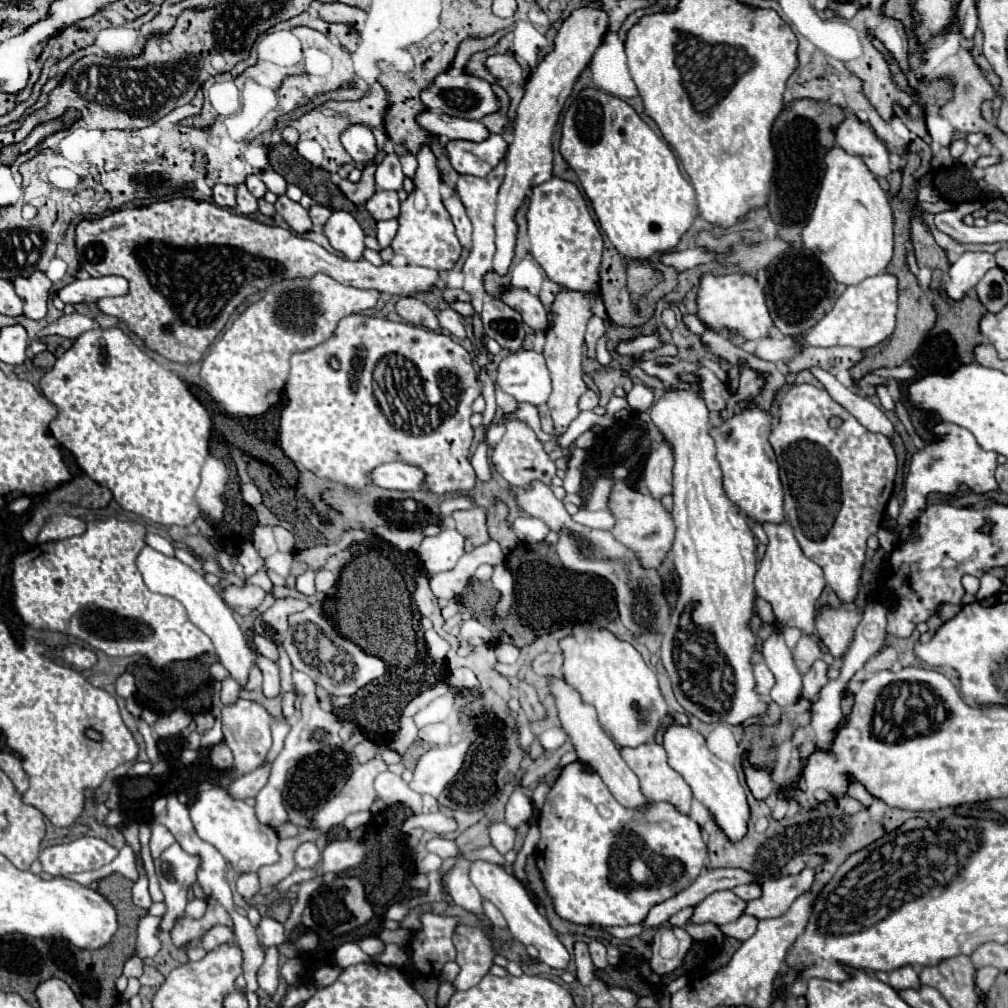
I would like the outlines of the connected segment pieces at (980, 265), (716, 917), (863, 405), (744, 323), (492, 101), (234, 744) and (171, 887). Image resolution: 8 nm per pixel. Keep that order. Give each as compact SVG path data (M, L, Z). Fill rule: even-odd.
M963 253L949 269L947 279L943 281L943 289L947 297L953 301L961 301L975 285L981 281L981 277L993 269L995 257L991 253Z
M717 891L717 893L709 895L705 901L701 901L699 905L695 905L695 913L689 921L691 923L711 921L715 925L733 923L743 915L745 907L747 907L747 903L743 899L739 899L733 891Z
M813 367L811 373L825 385L825 389L829 391L829 395L841 403L863 427L867 427L873 433L881 433L885 435L889 441L893 439L893 423L885 417L885 413L881 409L877 409L869 399L859 397L855 391L843 387L831 373Z
M741 273L703 275L697 305L699 305L699 319L705 325L717 331L737 329L739 335L743 335L747 341L755 341L769 335L769 327L773 325L765 305L765 297L757 285L757 279L751 275L741 275Z
M455 71L441 73L433 81L433 87L429 87L429 91L421 93L421 101L431 111L441 111L445 115L463 117L463 119L483 119L485 115L499 111L499 99L493 93L491 83L487 83L485 79L479 79L479 77L473 77L467 73L455 73Z
M239 699L233 707L223 707L221 719L223 719L223 735L225 735L223 741L235 755L235 769L239 773L249 773L261 767L267 751L271 749L271 719L273 717L267 713L267 709L259 705L257 701Z
M177 843L171 845L167 851L163 851L159 859L155 859L155 871L167 903L167 913L163 915L159 927L163 933L171 933L175 921L185 915L187 891L197 879L199 865L201 861L195 855L177 849Z

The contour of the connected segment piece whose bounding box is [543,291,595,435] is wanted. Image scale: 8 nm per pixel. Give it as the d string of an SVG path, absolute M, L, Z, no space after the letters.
M561 291L553 303L555 319L545 341L543 357L547 361L551 383L553 383L553 391L547 405L551 409L555 435L563 435L569 423L579 415L577 401L583 395L583 391L587 391L587 385L583 381L583 371L581 371L581 347L583 347L585 327L589 321L589 303L593 303L593 299L595 299L593 295L577 295L575 291Z

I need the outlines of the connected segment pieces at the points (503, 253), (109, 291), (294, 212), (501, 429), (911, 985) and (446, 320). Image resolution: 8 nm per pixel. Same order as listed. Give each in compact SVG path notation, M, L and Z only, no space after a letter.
M589 5L589 7L581 7L573 11L571 17L561 25L555 37L555 49L537 65L535 73L525 85L525 95L517 107L513 141L507 153L507 173L505 173L505 181L497 197L497 221L495 221L497 253L493 259L493 271L497 275L507 275L509 265L515 257L515 241L517 241L515 215L523 199L531 193L533 187L553 177L553 147L551 147L553 129L559 121L559 115L567 97L573 91L577 77L587 67L605 31L607 31L607 15L599 11L597 5Z
M77 277L63 287L57 297L63 303L97 303L103 297L119 297L129 293L129 283L123 277Z
M285 195L279 197L277 203L275 203L275 209L277 209L277 213L289 223L289 227L291 227L295 233L303 235L303 233L307 233L307 231L313 229L313 223L311 223L311 219L309 219L307 209L303 209L299 203L291 201L289 197L285 197Z
M501 421L501 423L493 423L493 425L491 425L489 435L487 435L487 439L489 439L489 449L493 449L493 447L501 441L503 433L505 433L505 421Z
M909 965L891 971L887 983L889 983L893 989L897 989L897 991L901 991L901 989L917 989L917 987L921 985L917 973L915 973L913 967L909 967Z
M451 309L439 311L437 313L437 319L439 319L441 327L447 329L447 331L451 331L455 337L459 337L459 339L465 339L467 337L467 327L463 325L461 315L457 311L451 311Z

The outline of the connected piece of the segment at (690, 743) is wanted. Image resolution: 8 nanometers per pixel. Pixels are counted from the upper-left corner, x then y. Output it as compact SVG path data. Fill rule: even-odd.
M671 725L665 731L663 737L663 747L669 755L669 765L685 779L685 783L691 787L695 799L709 809L713 815L715 825L725 833L729 841L741 841L747 833L747 823L749 823L749 803L745 797L745 789L739 783L737 771L733 765L717 759L705 745L705 739L701 733L693 731L691 727L683 725Z

